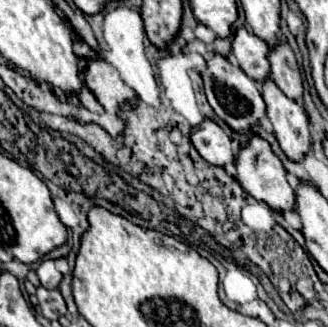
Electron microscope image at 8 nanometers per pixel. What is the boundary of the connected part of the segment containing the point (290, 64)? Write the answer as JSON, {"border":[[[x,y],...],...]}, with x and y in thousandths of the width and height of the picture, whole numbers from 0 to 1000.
{"border":[[[875,131],[832,144],[820,156],[820,193],[826,193],[826,242],[845,254],[845,266],[887,303],[912,309],[924,291],[924,254],[887,144]]]}

